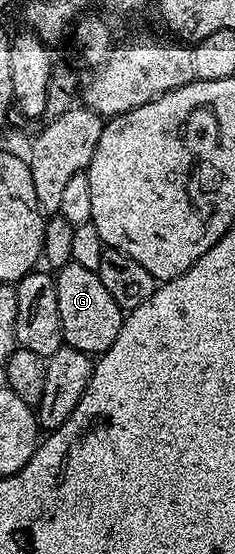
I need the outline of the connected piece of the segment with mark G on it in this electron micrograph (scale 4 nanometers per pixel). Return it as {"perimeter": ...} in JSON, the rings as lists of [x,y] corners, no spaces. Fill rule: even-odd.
{"perimeter":[[[71,261],[55,271],[54,277],[58,288],[58,316],[62,316],[65,343],[78,348],[84,354],[93,356],[105,354],[110,344],[118,340],[125,311],[121,310],[114,296],[106,292],[106,287],[95,270],[82,268],[82,264]]]}

